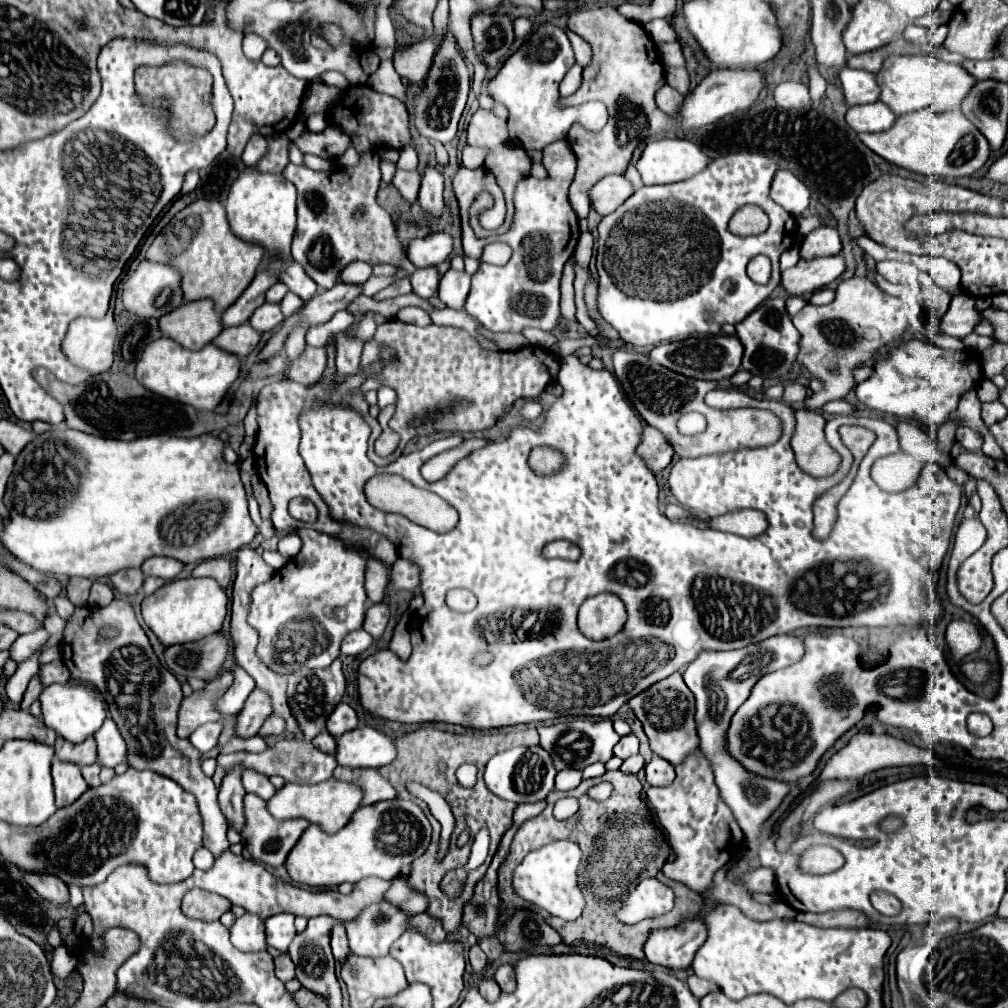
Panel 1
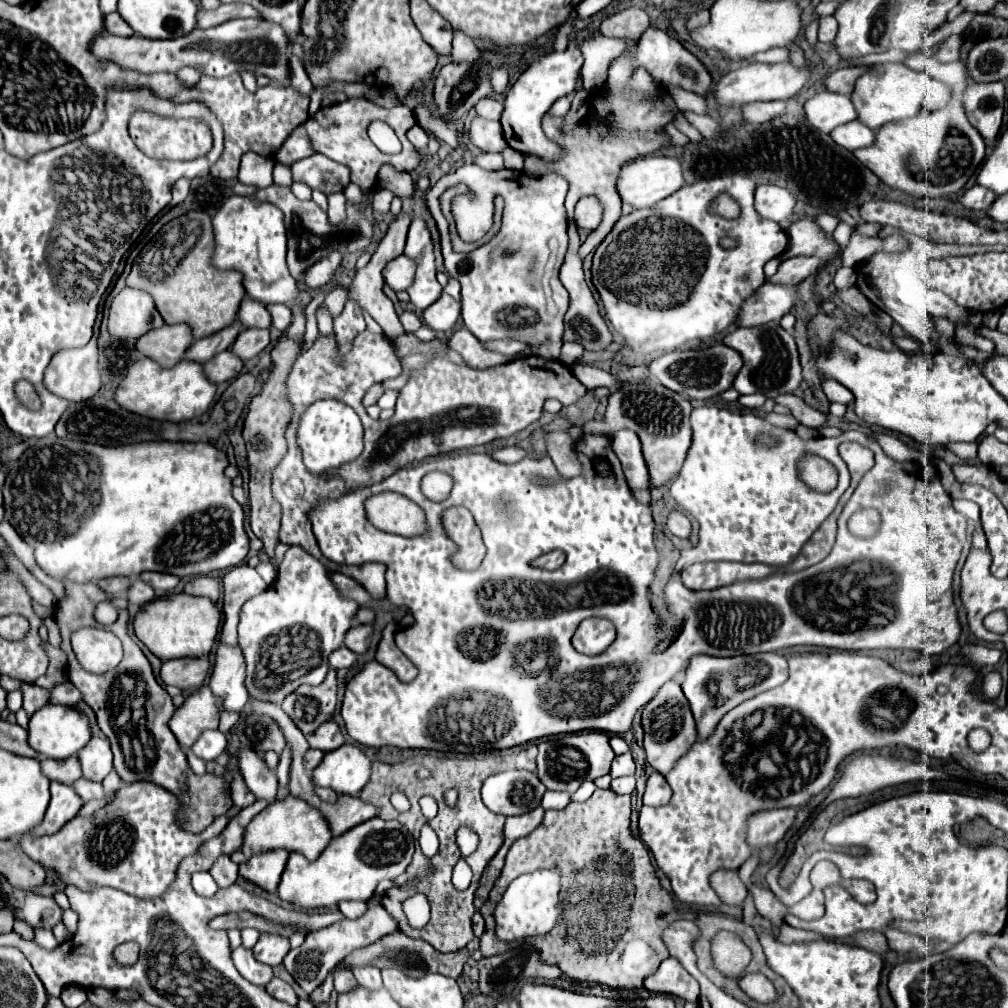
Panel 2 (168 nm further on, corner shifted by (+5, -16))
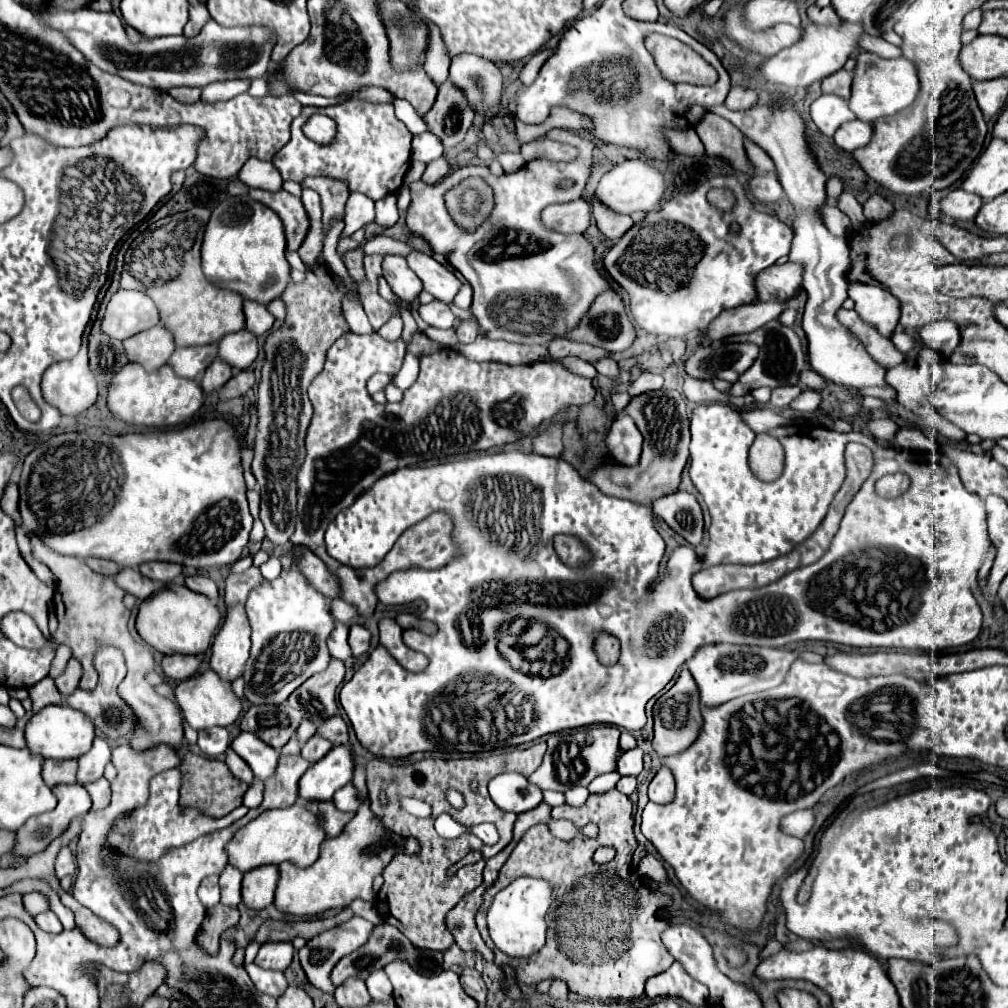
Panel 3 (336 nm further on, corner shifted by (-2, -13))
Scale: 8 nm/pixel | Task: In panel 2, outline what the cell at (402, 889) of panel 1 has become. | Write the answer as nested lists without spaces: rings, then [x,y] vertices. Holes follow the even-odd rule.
[[[370,904],[366,914],[356,918],[356,920],[340,920],[340,924],[332,924],[328,928],[320,928],[320,930],[314,930],[314,932],[308,932],[306,934],[306,940],[302,946],[290,950],[284,958],[284,966],[286,970],[294,976],[294,980],[302,986],[302,990],[306,990],[308,994],[312,990],[316,990],[324,978],[328,976],[328,972],[344,958],[348,956],[352,950],[356,948],[364,948],[376,940],[380,940],[382,936],[390,934],[390,932],[396,932],[398,930],[398,924],[394,918],[390,918],[386,914],[386,910],[382,906],[376,906],[376,904]]]

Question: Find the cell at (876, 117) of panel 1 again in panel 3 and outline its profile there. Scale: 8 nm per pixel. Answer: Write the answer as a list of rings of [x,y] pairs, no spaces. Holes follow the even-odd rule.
[[[855,119],[855,121],[849,121],[849,123],[843,123],[833,139],[835,143],[845,149],[845,151],[855,151],[859,147],[865,147],[873,137],[873,125],[871,123],[865,123],[861,119]]]

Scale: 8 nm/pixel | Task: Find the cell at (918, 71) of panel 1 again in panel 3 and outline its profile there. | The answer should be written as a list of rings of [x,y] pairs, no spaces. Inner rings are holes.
[[[861,51],[857,55],[857,67],[855,67],[855,77],[853,77],[853,95],[849,99],[851,111],[867,123],[873,123],[881,117],[895,115],[903,109],[907,109],[919,95],[919,71],[917,67],[907,61],[905,57],[899,59],[883,59],[875,53]]]

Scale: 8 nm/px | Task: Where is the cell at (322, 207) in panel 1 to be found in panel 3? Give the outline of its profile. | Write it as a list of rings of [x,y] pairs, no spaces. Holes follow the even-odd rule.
[[[249,189],[249,195],[255,201],[261,201],[263,205],[269,205],[279,213],[283,225],[285,225],[285,235],[287,235],[287,247],[289,251],[299,251],[301,243],[305,241],[309,233],[309,217],[303,207],[301,197],[295,197],[287,191],[263,191],[263,189]]]

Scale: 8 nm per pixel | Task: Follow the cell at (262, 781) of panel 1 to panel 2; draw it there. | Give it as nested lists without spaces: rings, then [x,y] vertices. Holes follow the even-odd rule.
[[[240,748],[240,772],[244,776],[244,782],[248,784],[248,788],[252,790],[252,794],[256,798],[274,802],[276,800],[276,792],[278,792],[278,778],[276,774],[266,766],[266,762],[262,760],[262,754]]]

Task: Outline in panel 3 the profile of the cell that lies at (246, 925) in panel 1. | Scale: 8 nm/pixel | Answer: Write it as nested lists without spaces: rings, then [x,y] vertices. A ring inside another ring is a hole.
[[[247,963],[245,971],[249,973],[251,981],[255,983],[255,987],[267,995],[279,997],[279,993],[283,993],[283,989],[287,987],[287,979],[281,971],[273,971],[273,969],[263,969],[255,963]]]

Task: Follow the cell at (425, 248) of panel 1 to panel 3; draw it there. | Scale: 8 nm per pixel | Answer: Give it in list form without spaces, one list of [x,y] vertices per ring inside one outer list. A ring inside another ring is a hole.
[[[387,255],[383,259],[381,267],[383,267],[383,277],[387,279],[387,283],[393,289],[393,293],[397,295],[397,299],[407,301],[407,303],[417,299],[417,295],[421,293],[423,285],[419,281],[419,277],[407,267],[405,257]]]

